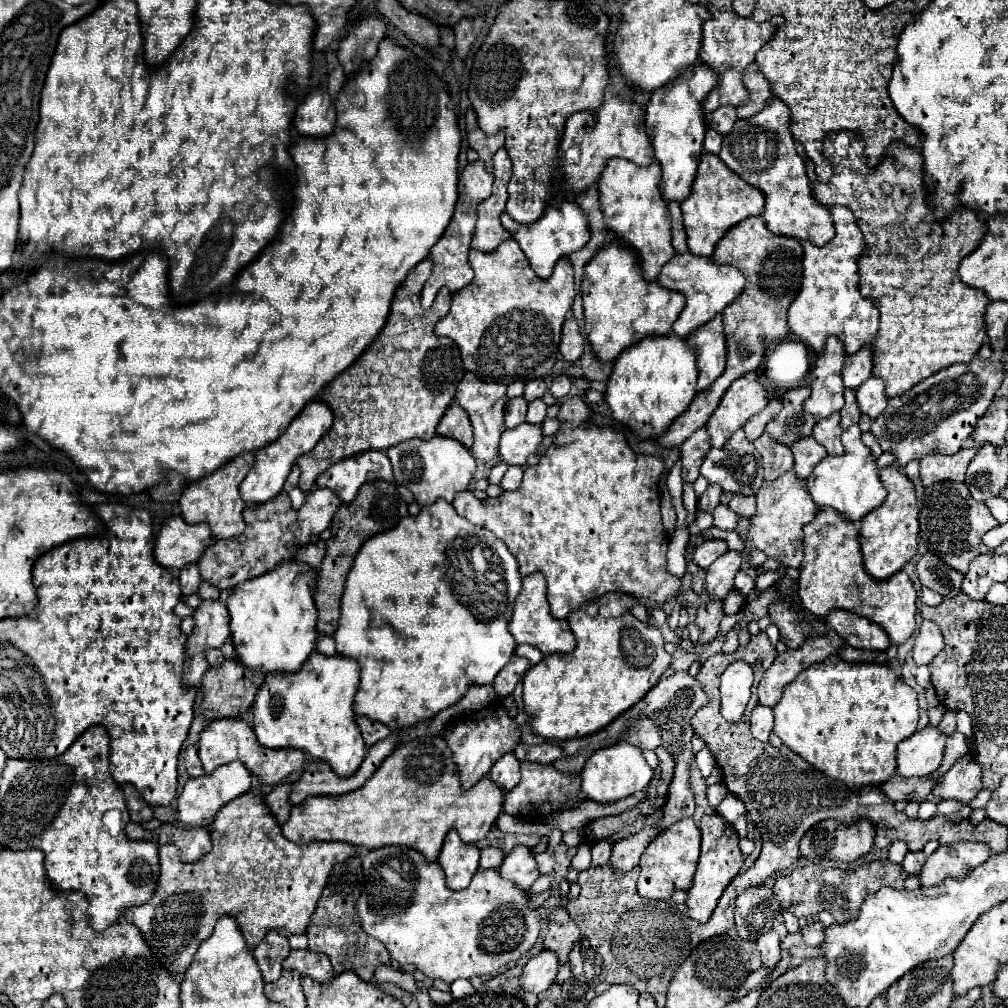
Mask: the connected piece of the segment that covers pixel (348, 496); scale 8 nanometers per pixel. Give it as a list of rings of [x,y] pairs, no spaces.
[[[383,450],[361,452],[359,456],[333,464],[327,472],[319,476],[317,486],[333,490],[343,504],[349,504],[357,496],[361,484],[373,480],[395,484],[391,462]]]

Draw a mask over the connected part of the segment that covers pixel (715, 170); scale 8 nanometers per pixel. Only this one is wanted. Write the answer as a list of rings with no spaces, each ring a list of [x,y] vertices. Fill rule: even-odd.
[[[703,152],[697,178],[693,182],[693,192],[687,200],[681,202],[683,212],[683,226],[687,232],[687,246],[695,256],[709,258],[715,250],[715,244],[721,236],[737,226],[747,216],[759,216],[763,212],[763,194],[757,188],[751,188],[739,176],[735,176],[715,154]]]

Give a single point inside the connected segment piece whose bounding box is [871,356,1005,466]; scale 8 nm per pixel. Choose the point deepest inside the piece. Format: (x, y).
(935, 417)

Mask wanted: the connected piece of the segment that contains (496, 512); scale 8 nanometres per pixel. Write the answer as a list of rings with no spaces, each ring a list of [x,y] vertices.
[[[575,396],[575,398],[567,398],[561,402],[561,408],[559,408],[559,422],[561,427],[554,436],[553,443],[549,446],[549,450],[545,452],[545,456],[539,460],[537,466],[529,466],[523,474],[523,482],[521,486],[515,491],[504,491],[501,496],[497,498],[485,498],[485,500],[477,500],[473,496],[473,492],[465,490],[461,494],[455,496],[453,500],[453,508],[457,510],[459,516],[467,518],[469,522],[473,522],[475,526],[481,526],[485,530],[491,530],[499,540],[503,540],[509,548],[509,552],[517,558],[519,562],[519,572],[525,576],[529,572],[541,572],[545,578],[547,578],[547,600],[549,600],[549,606],[551,606],[551,616],[555,618],[565,618],[573,608],[581,606],[583,602],[587,600],[595,600],[599,596],[603,596],[605,592],[627,592],[627,594],[633,594],[637,598],[649,598],[649,600],[655,600],[659,604],[671,600],[673,596],[677,596],[681,592],[681,580],[677,576],[671,576],[667,570],[665,570],[665,554],[667,554],[667,534],[663,532],[661,528],[661,510],[659,510],[659,492],[657,492],[657,482],[661,478],[661,472],[663,472],[663,460],[661,458],[653,458],[653,456],[641,456],[641,454],[635,454],[625,438],[625,434],[621,430],[615,430],[613,426],[597,426],[589,422],[590,416],[593,411],[586,405],[586,403]]]

